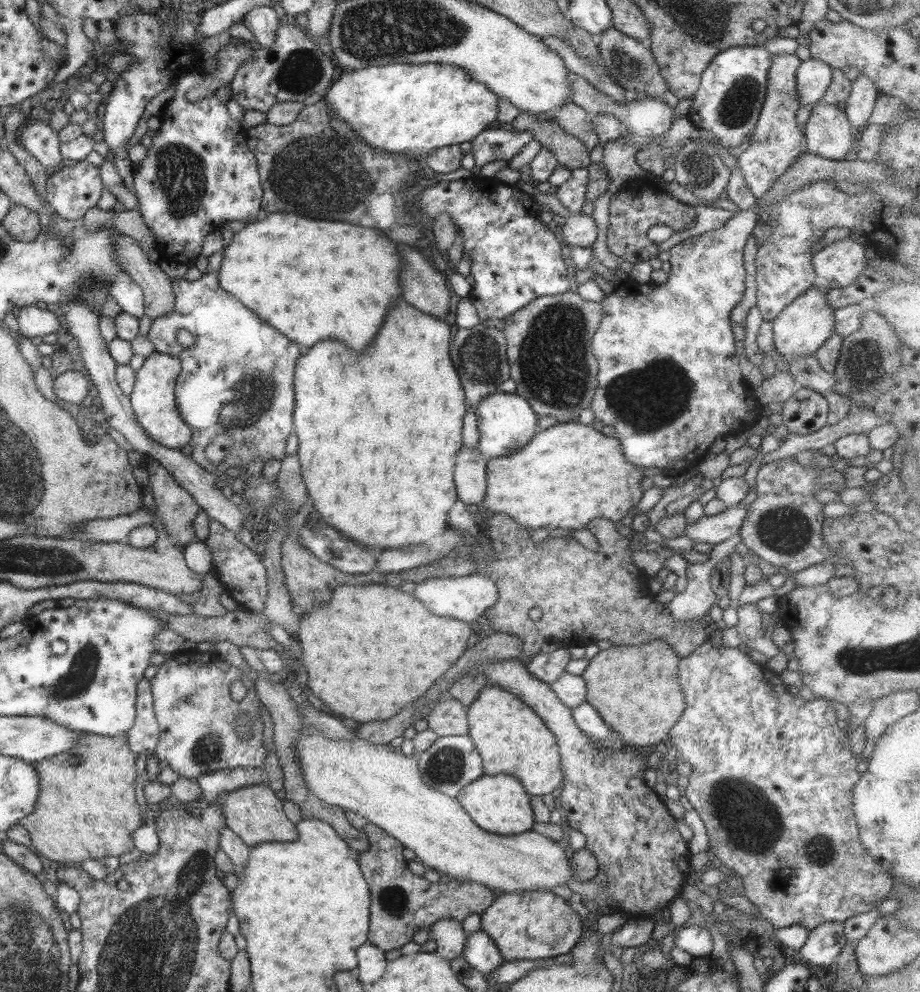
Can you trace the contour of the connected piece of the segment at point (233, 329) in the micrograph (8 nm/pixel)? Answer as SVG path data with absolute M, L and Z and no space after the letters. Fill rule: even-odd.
M221 250L208 256L205 272L194 281L172 276L173 311L165 317L159 317L147 334L156 353L176 357L180 361L180 374L174 386L174 401L183 422L192 433L188 443L191 447L190 457L205 472L217 477L227 468L242 470L242 466L248 465L250 460L261 460L264 463L267 460L281 460L286 455L287 436L294 430L292 380L297 358L301 354L293 342L285 340L285 336L263 324L257 316L253 316L253 312L249 312L219 287L218 272L222 256ZM178 331L186 331L193 336L194 343L188 350L177 343ZM221 434L231 437L231 448L227 456L214 467L209 460L205 460L205 446L213 436Z

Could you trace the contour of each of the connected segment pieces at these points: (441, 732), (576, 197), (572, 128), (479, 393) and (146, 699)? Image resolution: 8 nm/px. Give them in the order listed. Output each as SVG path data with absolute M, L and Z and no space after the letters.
M450 697L433 704L425 719L427 728L438 737L467 733L466 707Z
M570 169L569 178L554 188L557 200L570 214L579 213L581 204L585 202L585 191L588 183L587 169Z
M571 102L563 104L561 108L557 108L553 112L553 120L559 125L567 134L579 139L588 151L599 145L597 134L593 130L587 130L589 125L590 115L587 114L579 106Z
M478 323L473 328L458 328L449 348L451 364L457 372L465 402L469 409L476 406L479 400L493 394L497 386L509 378L509 365L506 360L506 340L503 332Z
M145 678L139 680L135 688L135 696L135 718L131 728L125 732L125 736L127 746L134 755L147 756L149 752L154 752L159 734L153 713L150 681Z

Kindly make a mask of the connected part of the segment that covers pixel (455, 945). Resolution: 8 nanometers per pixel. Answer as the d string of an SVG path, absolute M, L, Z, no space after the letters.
M441 918L429 926L428 934L428 939L433 940L436 944L434 952L443 960L449 963L453 958L461 956L467 934L461 928L461 922L453 918Z

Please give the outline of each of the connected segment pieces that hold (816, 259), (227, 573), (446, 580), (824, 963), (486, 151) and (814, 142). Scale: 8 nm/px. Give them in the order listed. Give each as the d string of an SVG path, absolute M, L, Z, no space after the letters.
M846 238L835 241L813 254L811 266L816 276L827 280L827 288L844 288L862 278L865 267L864 245Z
M209 519L208 535L204 542L212 556L212 569L218 574L217 579L224 584L225 592L246 611L262 612L267 584L261 557L237 541L233 532L214 520Z
M479 574L425 579L417 582L410 591L423 603L425 608L429 609L429 612L466 623L475 621L481 612L484 612L486 608L489 608L497 600L495 583L487 576Z
M827 922L819 924L815 928L808 931L807 938L803 946L799 949L799 956L802 962L818 966L819 969L829 966L831 962L839 954L840 948L846 944L845 936L843 936L843 923L841 922Z
M485 129L471 140L470 152L474 166L483 166L495 160L509 161L531 138L527 131L517 132L504 129Z
M820 102L815 106L806 116L802 132L806 152L827 160L841 161L854 146L855 130L835 105Z

